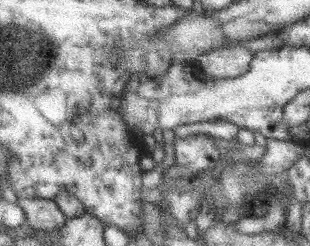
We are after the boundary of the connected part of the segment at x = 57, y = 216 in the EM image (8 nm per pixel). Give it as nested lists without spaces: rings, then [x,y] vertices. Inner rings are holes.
[[[16,198],[28,213],[28,224],[35,229],[58,230],[68,224],[70,217],[55,200],[45,198]]]

